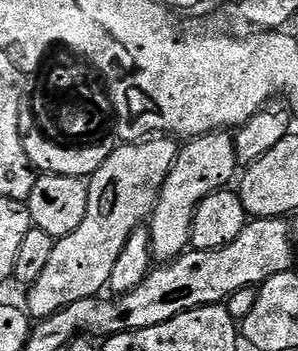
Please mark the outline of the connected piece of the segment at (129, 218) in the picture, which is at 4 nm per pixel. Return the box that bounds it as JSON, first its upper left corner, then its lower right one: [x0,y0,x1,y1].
[27,136,178,319]

